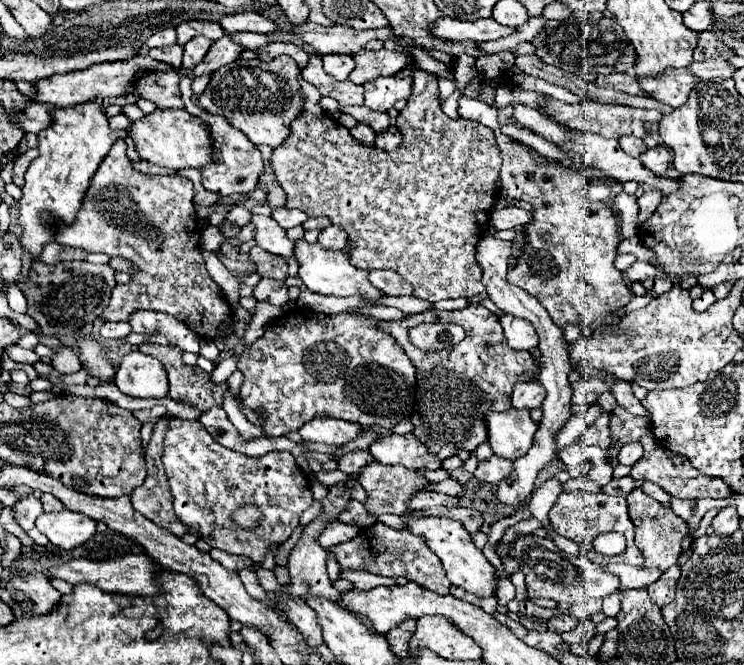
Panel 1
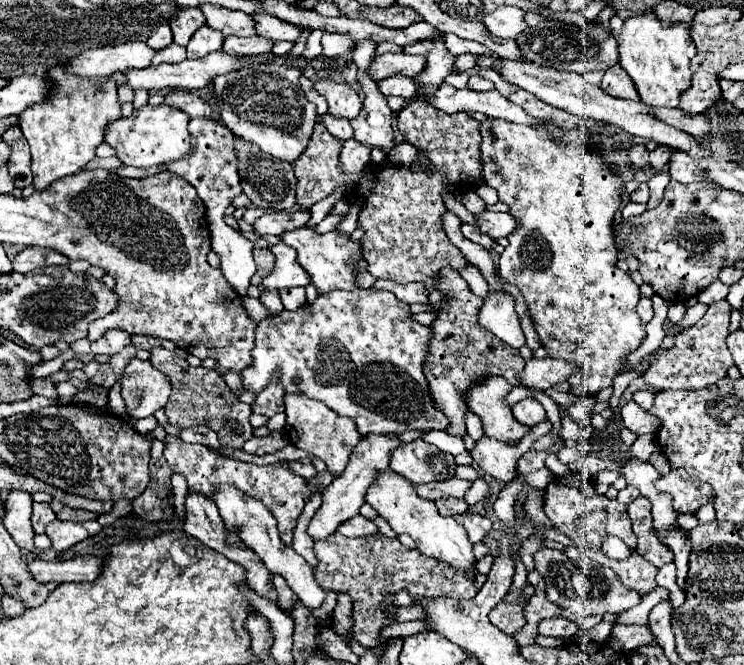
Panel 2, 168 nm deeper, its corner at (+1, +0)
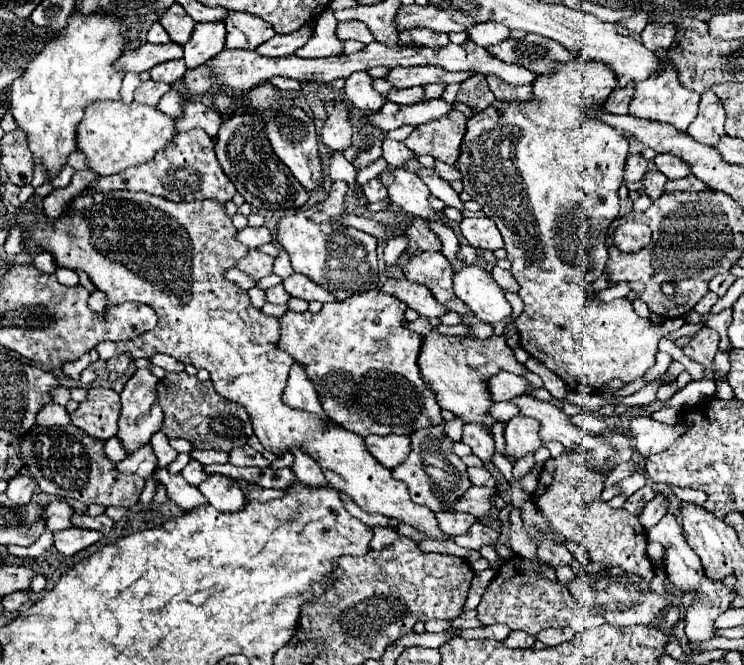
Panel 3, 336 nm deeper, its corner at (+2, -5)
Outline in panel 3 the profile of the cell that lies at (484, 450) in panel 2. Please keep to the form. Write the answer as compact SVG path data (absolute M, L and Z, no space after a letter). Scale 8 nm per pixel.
M466 423L462 433L462 443L470 445L474 455L482 461L490 461L494 455L494 437L492 431L486 429L482 423Z

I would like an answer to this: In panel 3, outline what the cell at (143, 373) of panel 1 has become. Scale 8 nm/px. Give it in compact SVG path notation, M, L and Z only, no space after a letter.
M138 369L132 379L124 385L124 391L120 393L122 397L122 413L120 413L120 431L118 431L118 439L122 443L122 447L126 449L126 453L132 453L144 445L150 443L150 437L160 431L162 427L164 414L158 404L157 395L158 379L152 375L150 369Z

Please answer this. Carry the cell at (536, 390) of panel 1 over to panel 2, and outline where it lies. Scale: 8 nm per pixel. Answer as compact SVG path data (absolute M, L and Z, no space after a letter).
M525 398L517 404L513 404L513 416L521 422L521 424L527 424L527 426L535 426L537 422L541 420L547 420L545 416L545 410L543 406L535 400L535 398Z

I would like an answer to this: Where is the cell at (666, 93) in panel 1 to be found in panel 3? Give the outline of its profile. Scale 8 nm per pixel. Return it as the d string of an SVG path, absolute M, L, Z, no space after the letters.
M708 89L702 95L698 117L692 121L688 133L692 135L694 141L708 145L708 147L716 147L718 141L726 137L724 119L726 115L722 109L722 101L718 101L718 97L714 97L714 93Z

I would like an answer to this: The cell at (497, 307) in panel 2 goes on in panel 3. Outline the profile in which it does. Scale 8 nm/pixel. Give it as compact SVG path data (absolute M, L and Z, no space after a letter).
M462 267L456 271L454 295L464 301L478 319L486 323L498 323L512 313L512 307L506 301L500 285L482 267Z

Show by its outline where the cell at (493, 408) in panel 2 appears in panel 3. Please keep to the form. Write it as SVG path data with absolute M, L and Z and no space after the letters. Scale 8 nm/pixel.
M426 319L404 321L404 327L422 335L422 347L418 355L418 367L426 387L436 395L436 401L442 409L452 411L454 415L464 417L468 423L482 423L492 429L494 419L488 415L486 405L486 377L494 373L512 371L516 375L524 376L526 368L517 362L513 351L502 341L502 335L490 339L474 339L474 337L450 337L442 335L432 327Z

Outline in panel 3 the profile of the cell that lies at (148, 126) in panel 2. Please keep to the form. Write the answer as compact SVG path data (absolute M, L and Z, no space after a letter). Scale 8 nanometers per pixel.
M94 101L86 107L82 123L78 125L76 145L78 151L86 155L86 165L96 175L114 175L130 165L150 161L158 149L164 149L172 137L174 121L162 111L132 101L130 105L122 101Z

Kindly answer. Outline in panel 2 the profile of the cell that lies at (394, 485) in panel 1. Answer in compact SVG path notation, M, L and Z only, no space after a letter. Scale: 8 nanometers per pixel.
M451 478L451 480L441 480L441 482L429 482L429 484L413 484L415 492L421 496L421 498L427 498L427 500L437 500L437 498L449 498L449 496L455 496L455 498L463 498L465 490L471 486L471 482L467 480L459 480L459 478Z

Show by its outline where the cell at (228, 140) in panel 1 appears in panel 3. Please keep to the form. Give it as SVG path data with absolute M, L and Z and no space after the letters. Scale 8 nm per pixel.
M194 129L190 133L178 133L170 145L160 149L154 159L132 165L116 175L100 177L90 183L88 187L92 193L108 193L108 191L144 191L150 195L164 197L168 201L192 201L192 199L216 199L216 201L230 201L236 193L230 179L218 167L218 159L214 157L214 139L206 137L202 129Z

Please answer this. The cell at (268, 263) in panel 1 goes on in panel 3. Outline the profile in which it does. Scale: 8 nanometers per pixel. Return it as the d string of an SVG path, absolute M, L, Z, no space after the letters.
M250 249L248 255L236 263L236 267L240 271L244 271L248 277L252 277L254 281L260 281L262 277L272 273L272 263L274 263L274 259L270 255L264 255L258 249Z

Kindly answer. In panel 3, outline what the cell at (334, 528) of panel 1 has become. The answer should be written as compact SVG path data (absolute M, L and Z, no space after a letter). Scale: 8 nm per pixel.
M372 527L372 531L374 531L374 537L370 541L370 549L376 549L376 551L390 547L392 541L398 537L396 529L390 529L390 527Z

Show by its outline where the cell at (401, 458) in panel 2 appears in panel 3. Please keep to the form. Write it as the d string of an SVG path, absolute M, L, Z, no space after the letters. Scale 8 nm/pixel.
M444 421L440 425L440 441L436 435L436 429L418 429L418 433L412 435L412 451L406 457L404 463L400 463L396 469L392 469L394 479L406 483L412 501L426 505L432 513L440 511L452 511L452 505L472 487L466 465L458 455L452 453L454 441L444 431Z

